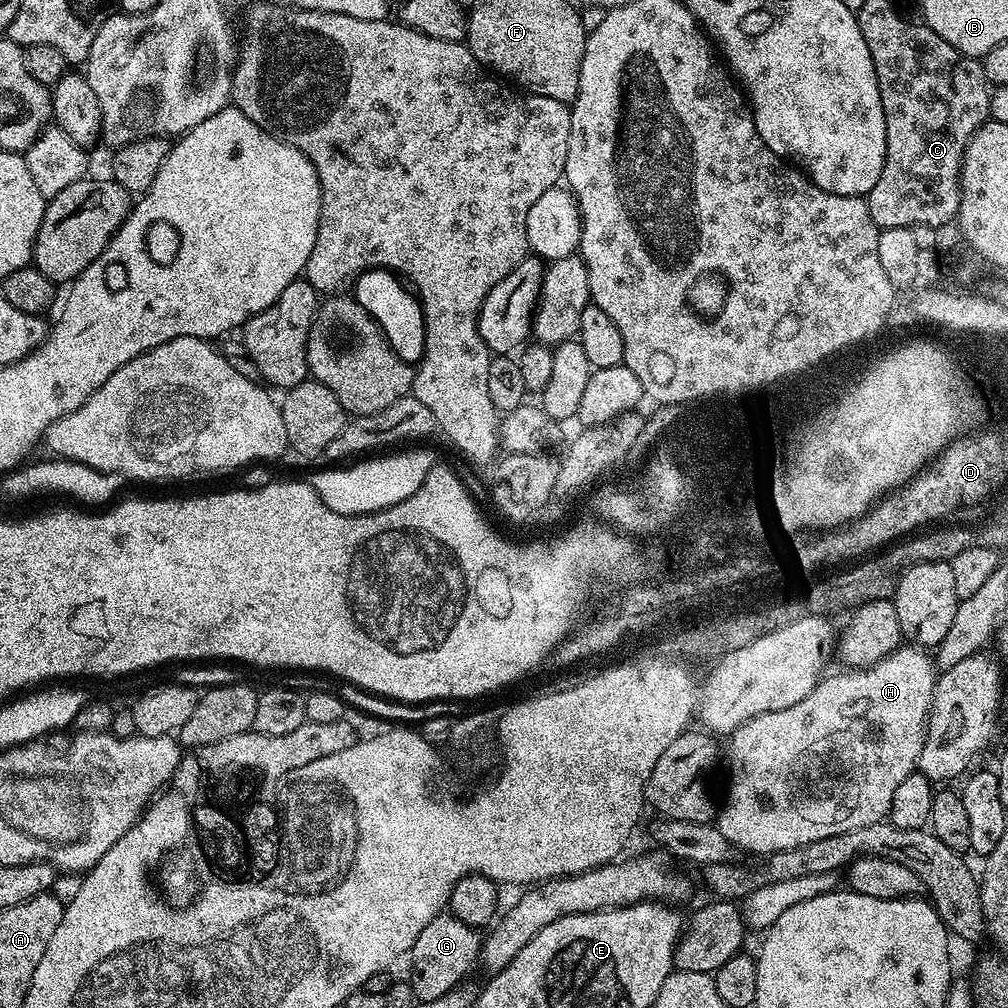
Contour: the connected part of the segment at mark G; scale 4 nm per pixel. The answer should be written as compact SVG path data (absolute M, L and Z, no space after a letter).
M451 914L435 916L422 929L422 934L418 934L418 942L414 942L410 953L410 961L412 960L410 983L415 999L439 1002L442 994L463 985L464 975L472 967L477 967L481 943L482 936L477 929L464 924Z

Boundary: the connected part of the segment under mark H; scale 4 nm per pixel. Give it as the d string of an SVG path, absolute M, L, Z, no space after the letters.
M901 646L868 668L848 668L843 671L821 678L814 690L810 690L810 694L802 698L802 702L794 702L794 706L786 706L786 710L770 710L766 714L758 714L742 722L742 726L731 732L731 739L736 739L736 796L730 797L721 808L719 805L714 825L732 846L737 849L740 847L744 852L754 852L756 856L765 856L782 850L797 849L798 846L846 833L847 830L879 824L889 815L891 800L898 786L905 782L908 775L917 771L928 730L928 713L932 711L932 695L938 679L938 669L933 657L919 646Z

